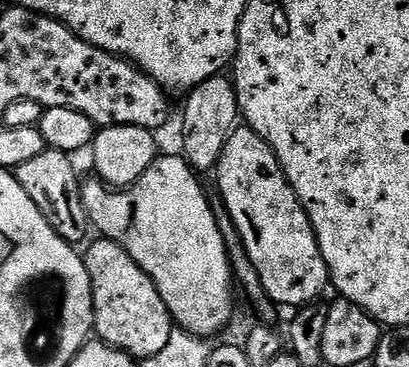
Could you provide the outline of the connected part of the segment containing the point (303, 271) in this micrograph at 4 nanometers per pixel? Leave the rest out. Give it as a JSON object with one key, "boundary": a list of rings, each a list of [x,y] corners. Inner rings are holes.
{"boundary":[[[244,124],[238,125],[231,132],[223,148],[221,158],[217,162],[215,177],[215,185],[227,204],[229,218],[235,220],[235,228],[239,228],[239,236],[247,248],[247,256],[251,256],[251,264],[255,264],[263,280],[263,288],[273,303],[281,308],[300,308],[318,301],[325,286],[327,290],[330,285],[329,269],[323,260],[323,252],[317,243],[311,220],[301,207],[301,202],[291,188],[272,148],[252,128]]]}

